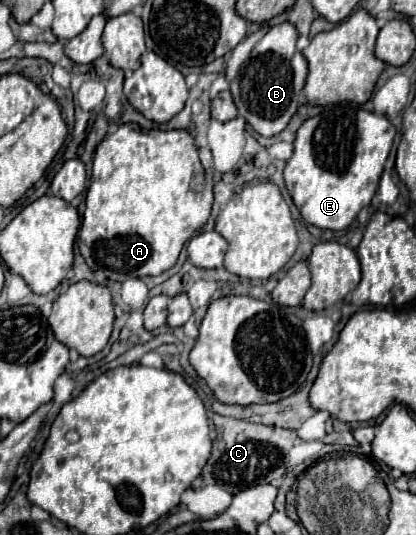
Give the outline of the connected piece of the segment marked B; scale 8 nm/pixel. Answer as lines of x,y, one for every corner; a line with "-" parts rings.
287,21
267,29
267,33
265,27
261,27
231,51
231,59
227,63
225,75
231,83
231,95
239,115
243,115
247,123
263,137
281,133
297,111
297,101
307,79
307,61
297,51
295,41
297,29

